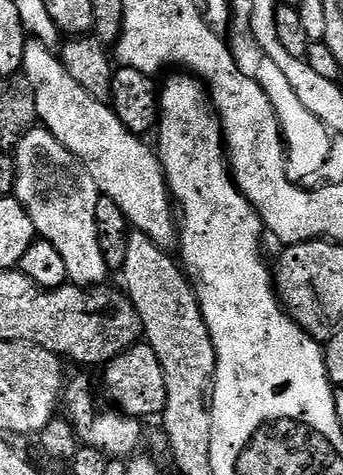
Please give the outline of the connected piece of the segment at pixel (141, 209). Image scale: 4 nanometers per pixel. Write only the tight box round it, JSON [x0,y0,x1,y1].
[23,39,179,249]

